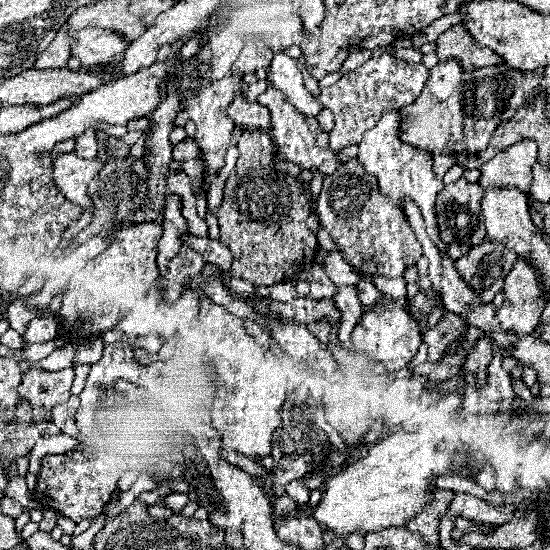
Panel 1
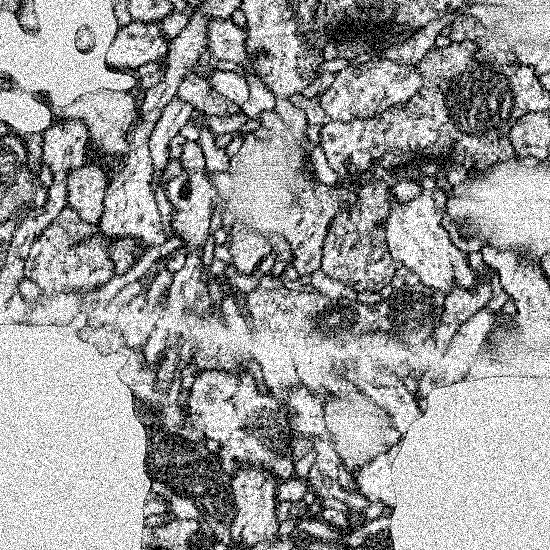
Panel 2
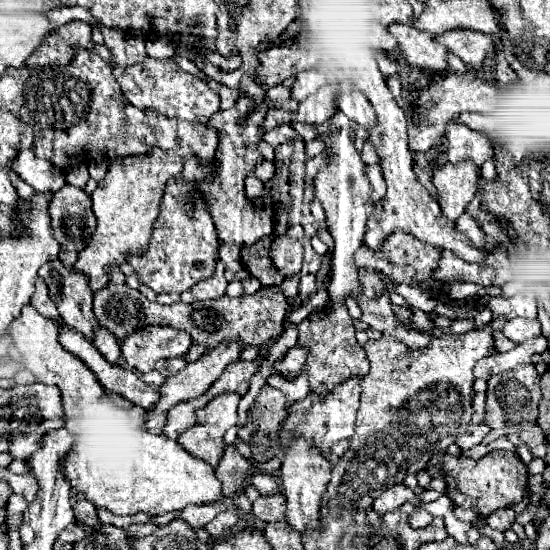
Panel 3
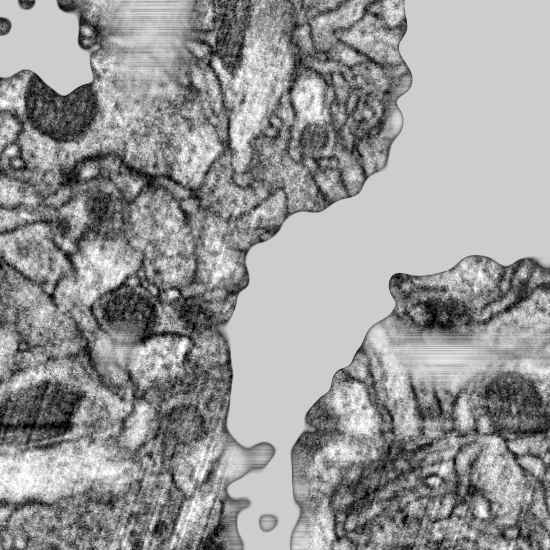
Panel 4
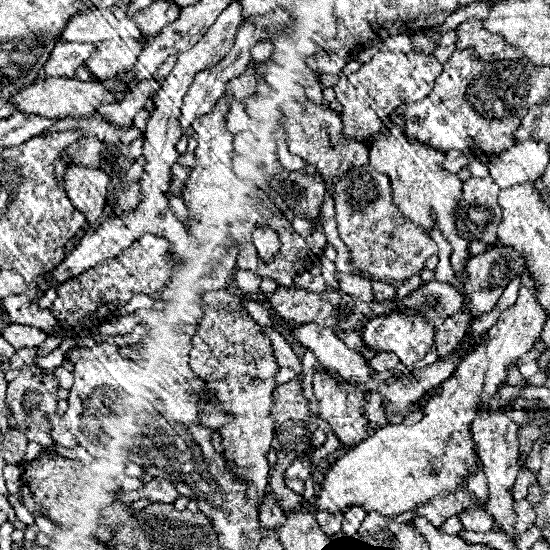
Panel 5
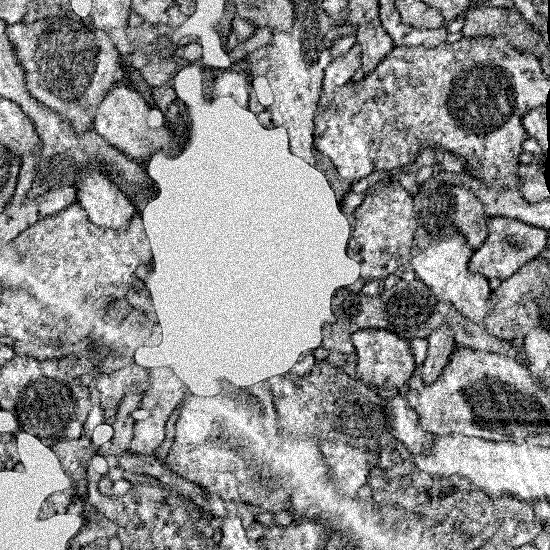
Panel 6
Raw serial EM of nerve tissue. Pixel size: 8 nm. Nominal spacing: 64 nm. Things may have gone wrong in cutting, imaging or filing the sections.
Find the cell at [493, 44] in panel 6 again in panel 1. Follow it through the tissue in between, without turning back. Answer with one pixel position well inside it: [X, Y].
[458, 111]

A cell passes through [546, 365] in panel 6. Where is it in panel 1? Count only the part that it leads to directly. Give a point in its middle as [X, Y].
[509, 216]

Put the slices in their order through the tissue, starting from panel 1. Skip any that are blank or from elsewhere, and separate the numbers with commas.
1, 5, 3, 2, 4, 6

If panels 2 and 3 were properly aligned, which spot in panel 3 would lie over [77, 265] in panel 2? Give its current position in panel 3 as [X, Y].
[461, 265]

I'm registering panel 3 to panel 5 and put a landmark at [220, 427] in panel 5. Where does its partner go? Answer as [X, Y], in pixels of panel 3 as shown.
[333, 434]

